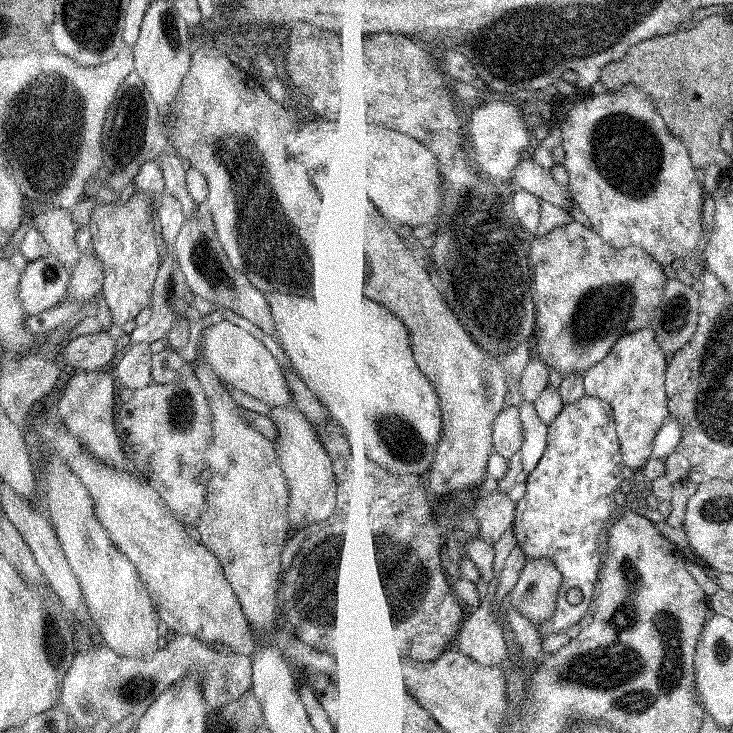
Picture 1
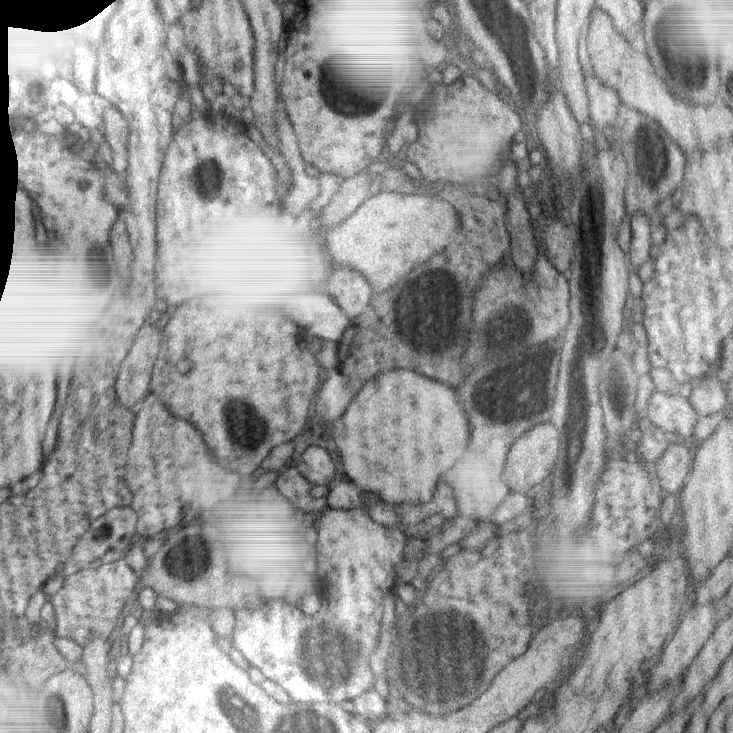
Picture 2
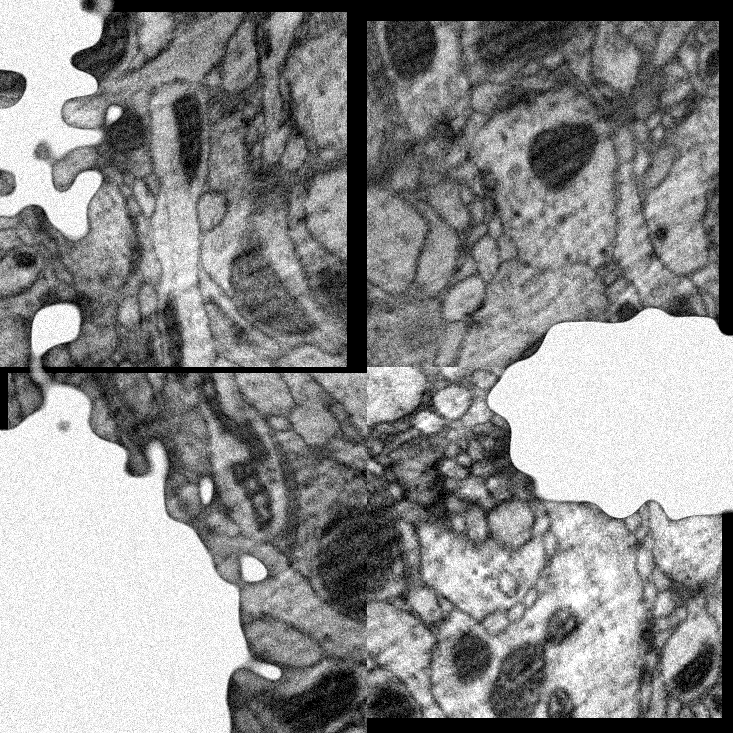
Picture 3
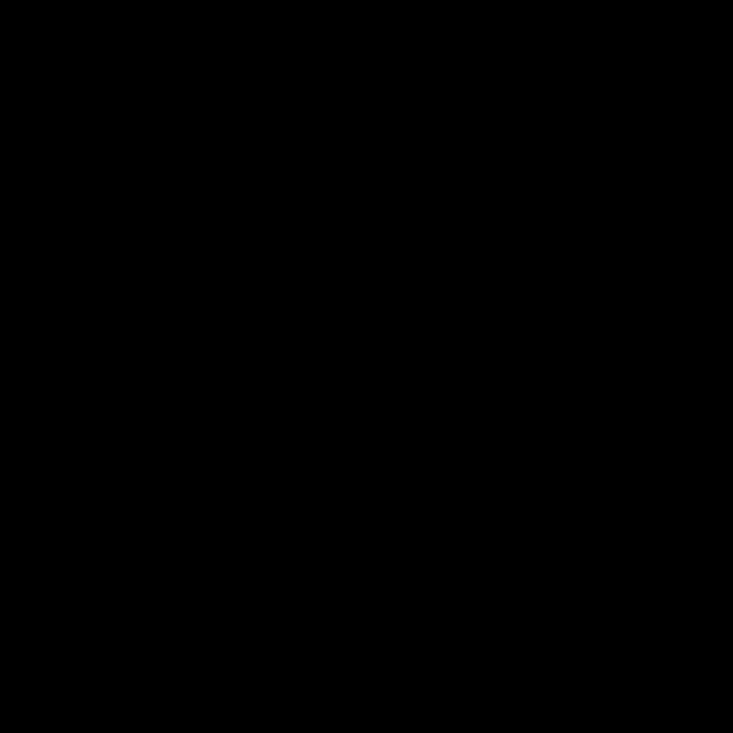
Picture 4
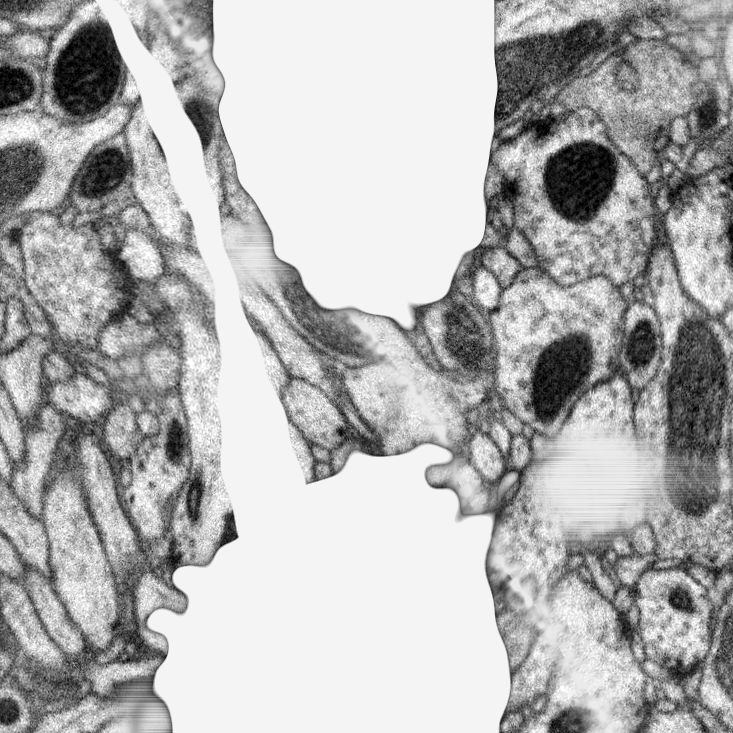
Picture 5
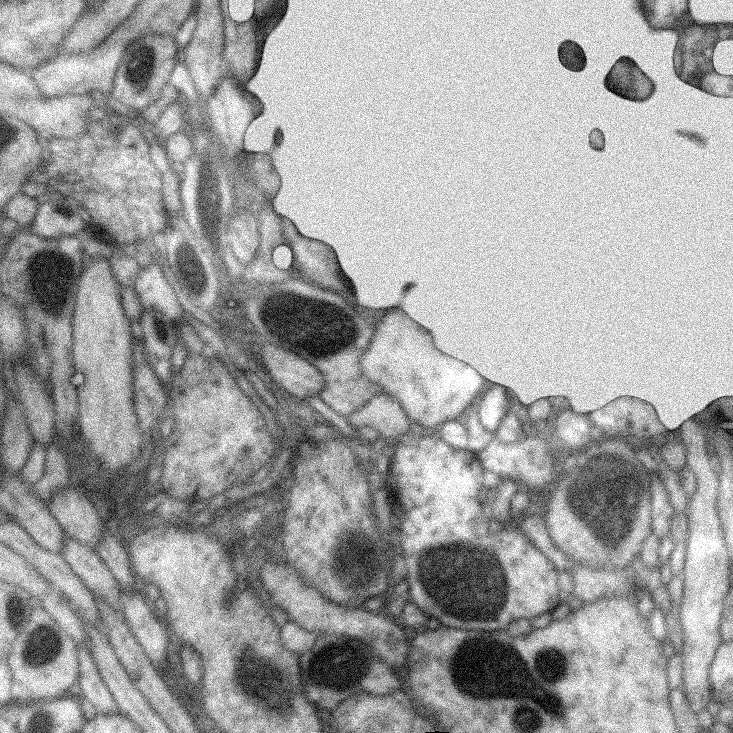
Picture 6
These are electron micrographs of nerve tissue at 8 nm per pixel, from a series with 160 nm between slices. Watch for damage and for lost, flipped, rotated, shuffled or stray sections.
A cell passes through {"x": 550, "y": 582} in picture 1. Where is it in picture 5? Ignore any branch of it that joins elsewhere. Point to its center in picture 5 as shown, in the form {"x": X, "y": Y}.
{"x": 509, "y": 638}

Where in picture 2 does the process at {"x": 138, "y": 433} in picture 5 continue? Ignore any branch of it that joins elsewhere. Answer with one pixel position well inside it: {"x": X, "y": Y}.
{"x": 672, "y": 466}

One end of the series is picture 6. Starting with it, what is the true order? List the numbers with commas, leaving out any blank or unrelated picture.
6, 2, 3, 5, 1

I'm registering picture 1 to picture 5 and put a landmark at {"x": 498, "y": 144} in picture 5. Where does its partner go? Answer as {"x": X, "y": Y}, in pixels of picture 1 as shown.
{"x": 534, "y": 95}

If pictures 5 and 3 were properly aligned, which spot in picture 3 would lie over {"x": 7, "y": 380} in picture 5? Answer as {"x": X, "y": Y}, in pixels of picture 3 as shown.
{"x": 14, "y": 331}

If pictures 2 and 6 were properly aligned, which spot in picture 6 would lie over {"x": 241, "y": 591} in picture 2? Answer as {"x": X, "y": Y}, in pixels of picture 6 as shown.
{"x": 557, "y": 540}

